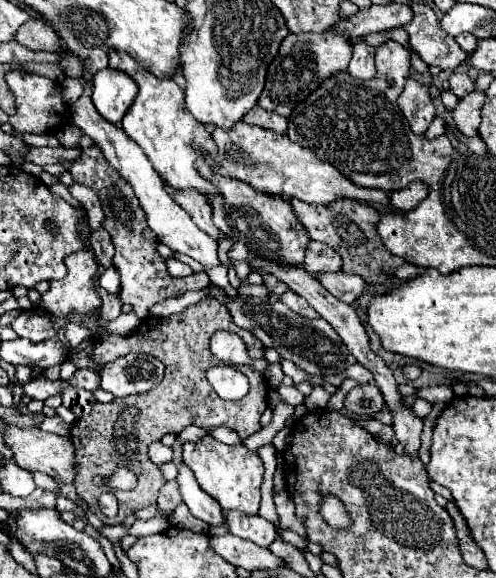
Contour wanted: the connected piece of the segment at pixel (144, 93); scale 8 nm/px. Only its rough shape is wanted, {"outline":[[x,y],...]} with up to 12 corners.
{"outline":[[127,52],[109,66],[139,84],[121,126],[175,190],[219,196],[197,158],[215,156],[183,90]]}

